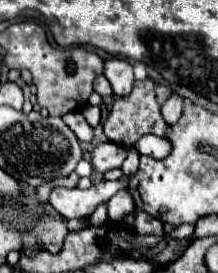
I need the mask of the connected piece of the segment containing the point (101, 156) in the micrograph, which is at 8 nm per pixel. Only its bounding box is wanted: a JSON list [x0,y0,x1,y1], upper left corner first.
[91,143,127,173]

